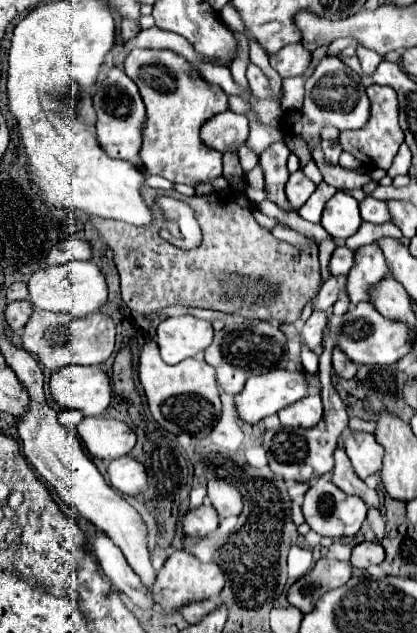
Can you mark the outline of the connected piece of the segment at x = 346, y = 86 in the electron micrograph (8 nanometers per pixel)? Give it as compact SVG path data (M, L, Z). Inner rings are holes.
M326 56L316 66L314 74L305 81L305 96L302 108L296 111L289 111L285 120L291 126L291 132L304 136L306 142L320 138L320 128L326 124L336 126L338 130L348 128L360 128L364 122L368 122L370 114L370 100L366 96L366 88L362 84L362 78L348 68L340 58Z

